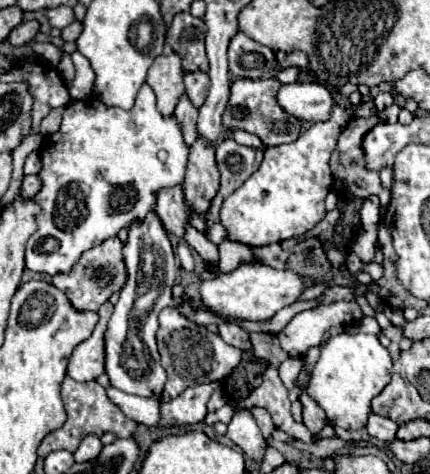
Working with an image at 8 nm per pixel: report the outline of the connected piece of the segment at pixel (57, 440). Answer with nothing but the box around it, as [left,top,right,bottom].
[38,376,136,458]

